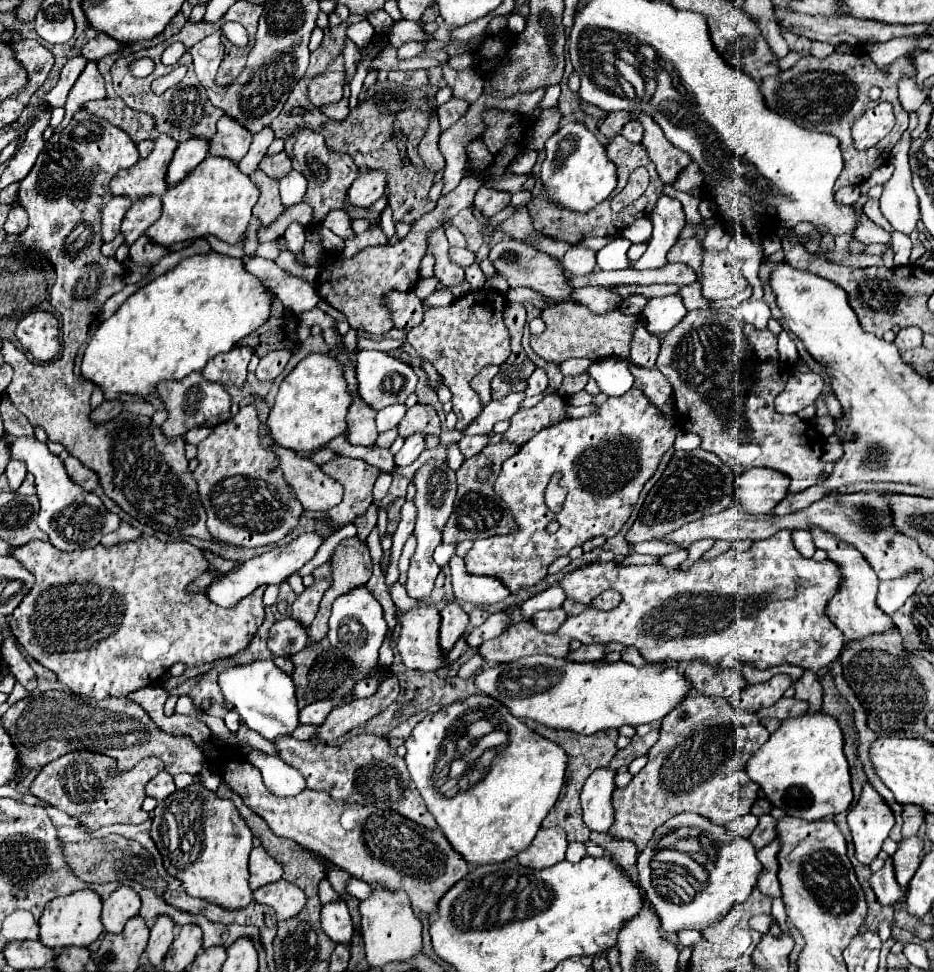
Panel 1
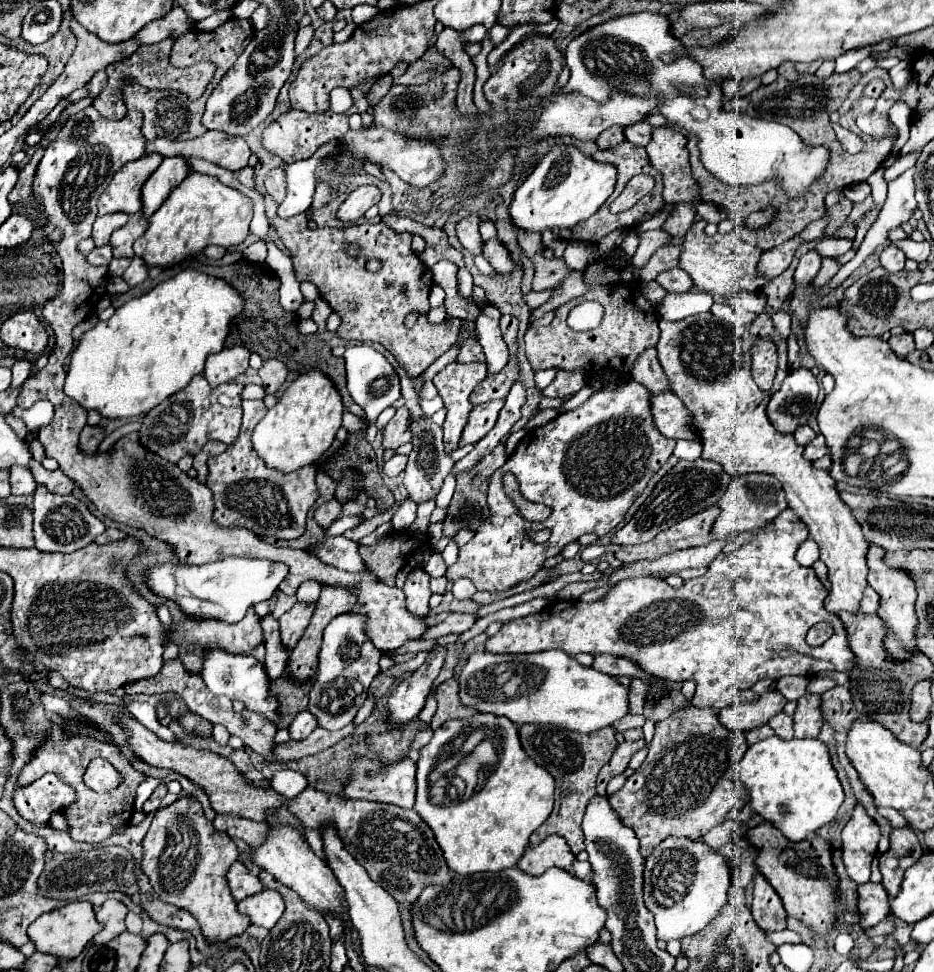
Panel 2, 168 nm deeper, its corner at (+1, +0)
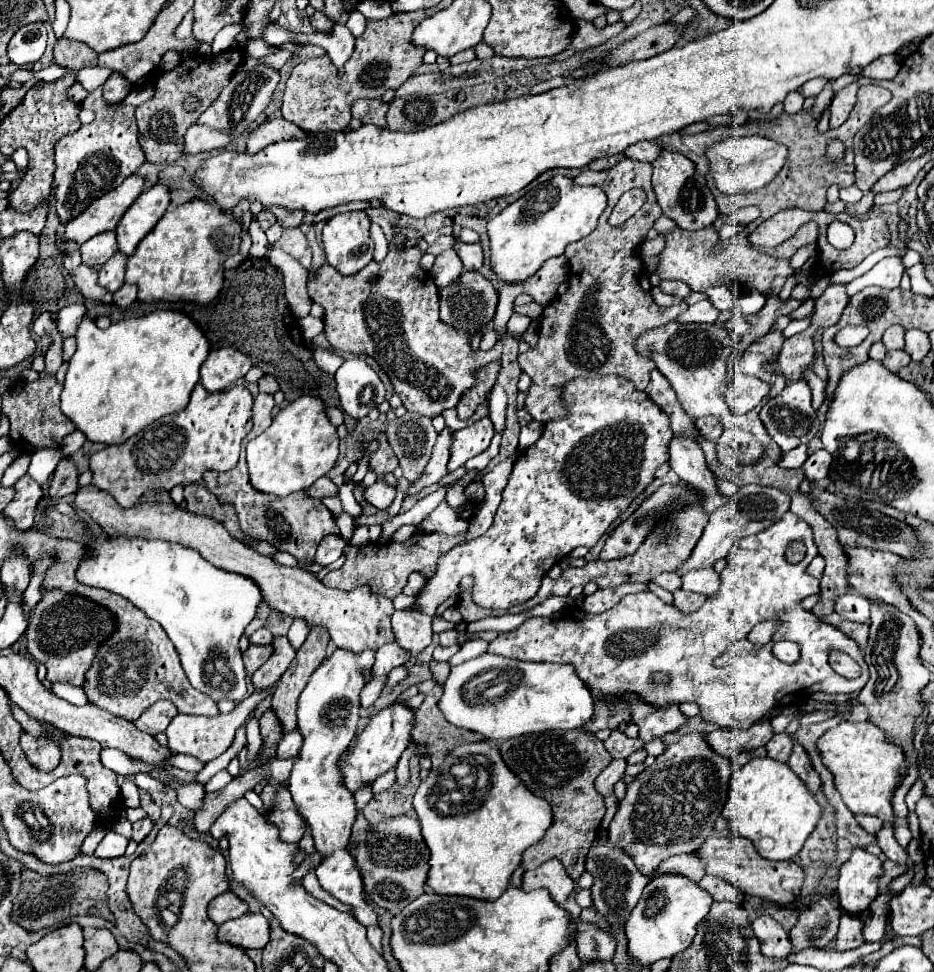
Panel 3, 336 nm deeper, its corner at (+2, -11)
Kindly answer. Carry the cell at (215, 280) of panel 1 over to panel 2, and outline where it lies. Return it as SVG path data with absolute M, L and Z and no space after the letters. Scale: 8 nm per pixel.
M186 268L174 278L156 284L144 296L122 304L110 320L98 322L82 336L78 348L72 352L64 392L86 410L96 408L108 418L140 416L164 402L174 392L182 390L192 376L202 372L206 356L224 348L230 322L238 316L238 310L242 310L242 298L238 298L238 290L234 290L234 286L222 278Z

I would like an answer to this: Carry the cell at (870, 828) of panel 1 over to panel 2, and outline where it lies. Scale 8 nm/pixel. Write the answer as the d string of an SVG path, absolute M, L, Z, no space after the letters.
M858 804L842 830L842 858L854 882L864 884L870 880L870 862L876 856L878 840L880 826L866 814L864 806Z

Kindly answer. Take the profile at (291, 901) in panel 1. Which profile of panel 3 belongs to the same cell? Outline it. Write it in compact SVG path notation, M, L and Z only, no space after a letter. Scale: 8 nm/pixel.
M247 913L239 919L231 919L219 925L217 941L227 941L241 949L263 949L269 943L269 921L261 913Z

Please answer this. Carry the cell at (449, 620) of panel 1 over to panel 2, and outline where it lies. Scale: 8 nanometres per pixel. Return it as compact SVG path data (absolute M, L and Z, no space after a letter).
M436 644L428 652L426 662L410 678L402 680L396 686L396 690L390 694L390 700L388 700L392 722L402 724L418 716L418 712L424 708L424 700L430 694L436 676L442 670L444 656L446 656L446 646Z

